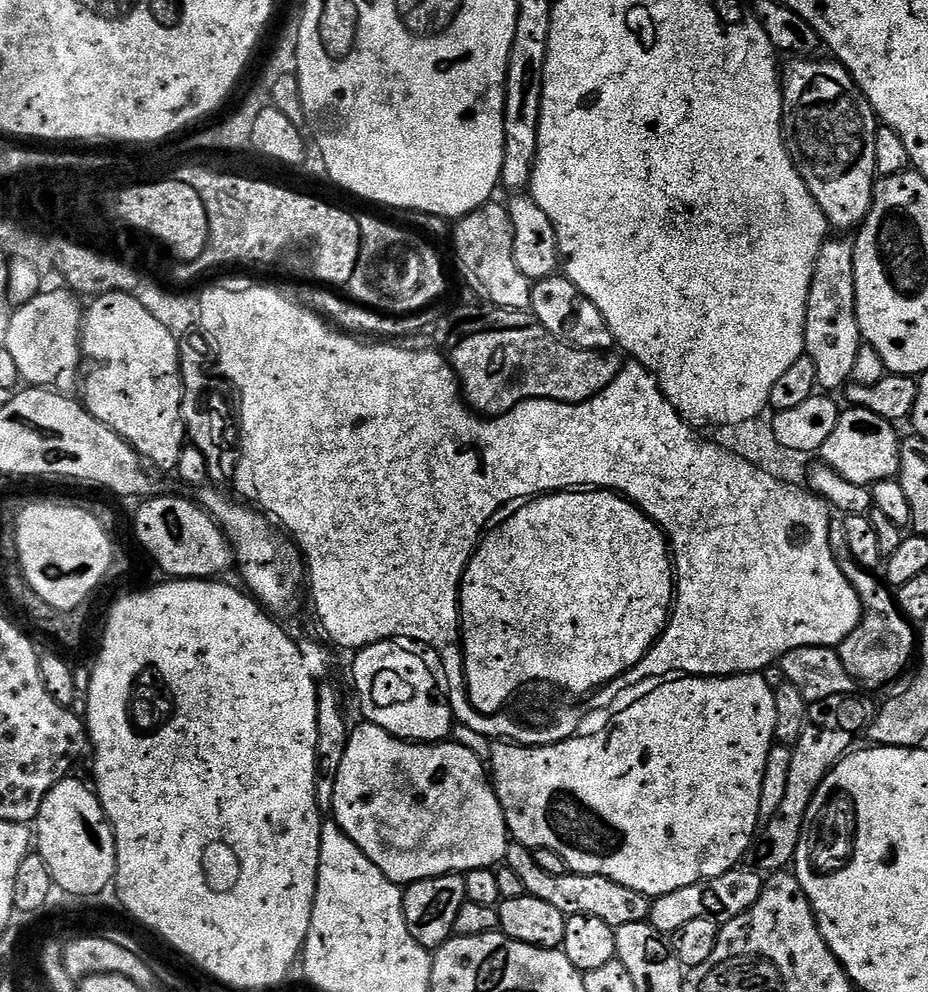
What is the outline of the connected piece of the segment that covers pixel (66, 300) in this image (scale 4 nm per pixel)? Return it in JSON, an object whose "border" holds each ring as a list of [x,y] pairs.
{"border":[[[64,286],[59,287],[53,292],[42,290],[15,309],[2,347],[14,358],[20,379],[25,385],[72,394],[75,388],[77,391],[82,376],[79,368],[85,309],[75,292]]]}

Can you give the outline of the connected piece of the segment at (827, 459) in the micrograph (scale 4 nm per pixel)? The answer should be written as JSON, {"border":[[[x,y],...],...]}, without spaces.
{"border":[[[849,407],[841,411],[838,426],[820,447],[819,459],[823,467],[833,468],[846,482],[871,486],[883,480],[895,480],[900,474],[900,441],[897,425],[865,408]]]}

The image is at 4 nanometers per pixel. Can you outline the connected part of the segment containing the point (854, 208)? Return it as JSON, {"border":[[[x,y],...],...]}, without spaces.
{"border":[[[792,58],[782,68],[782,134],[784,145],[802,178],[806,190],[818,202],[833,229],[859,229],[872,205],[874,185],[878,179],[874,166],[874,142],[878,121],[876,113],[860,93],[852,75],[839,62],[817,58]]]}

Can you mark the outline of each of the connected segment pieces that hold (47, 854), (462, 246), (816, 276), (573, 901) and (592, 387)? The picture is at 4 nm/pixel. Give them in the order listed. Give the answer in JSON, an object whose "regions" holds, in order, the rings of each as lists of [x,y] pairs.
{"regions":[[[[65,778],[46,794],[34,821],[34,844],[50,866],[52,883],[75,898],[96,895],[113,883],[116,839],[95,791],[80,780]]],[[[486,203],[455,221],[452,248],[456,251],[456,268],[460,271],[461,281],[476,290],[489,305],[513,308],[516,312],[524,308],[525,311],[532,306],[532,284],[522,270],[518,270],[518,262],[514,262],[514,230],[510,226],[507,207],[496,203]]],[[[824,241],[814,266],[810,282],[810,294],[806,306],[806,326],[804,327],[804,351],[818,370],[817,385],[825,393],[835,393],[835,388],[843,389],[852,379],[854,358],[858,354],[862,337],[856,317],[856,287],[854,286],[853,241]]],[[[509,843],[506,866],[518,874],[525,893],[541,902],[547,902],[557,910],[562,910],[565,918],[570,916],[589,916],[602,918],[614,930],[626,926],[630,922],[645,922],[652,914],[652,900],[638,890],[630,890],[618,882],[610,882],[610,878],[602,878],[598,874],[582,874],[567,872],[566,874],[546,874],[542,866],[538,866],[533,849],[525,844]]],[[[531,326],[532,328],[496,328],[493,332],[476,332],[473,336],[468,336],[450,355],[450,363],[454,371],[456,371],[456,379],[460,381],[460,391],[464,394],[464,399],[469,408],[473,412],[484,418],[495,418],[504,416],[510,410],[514,410],[514,406],[518,406],[523,400],[557,400],[563,404],[581,404],[590,398],[594,398],[602,390],[606,390],[606,386],[610,386],[610,382],[614,382],[614,378],[619,374],[622,367],[622,360],[615,356],[615,351],[609,350],[603,352],[591,352],[590,350],[582,350],[581,348],[572,348],[568,344],[563,344],[558,338],[554,338],[545,328],[539,326]]]]}

